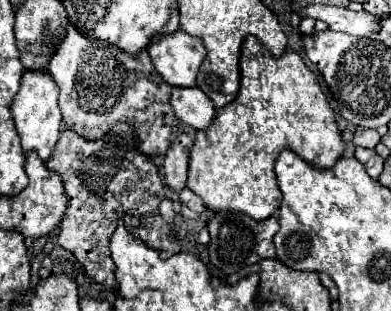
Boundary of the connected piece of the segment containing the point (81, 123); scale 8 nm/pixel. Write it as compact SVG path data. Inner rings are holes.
M72 24L66 28L62 46L48 62L48 74L60 88L60 110L66 130L74 130L86 140L104 138L114 124L126 122L134 128L138 150L150 158L164 156L172 142L174 112L170 106L172 86L154 70L146 50L130 56L120 48L88 40Z

